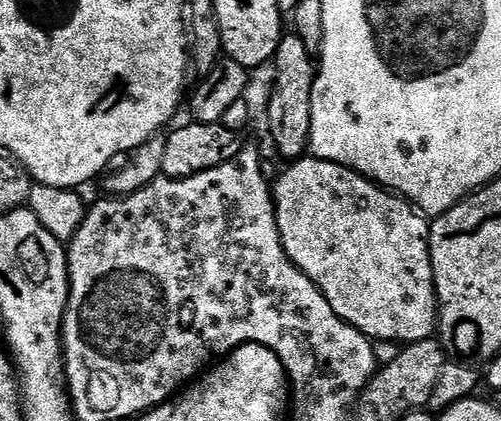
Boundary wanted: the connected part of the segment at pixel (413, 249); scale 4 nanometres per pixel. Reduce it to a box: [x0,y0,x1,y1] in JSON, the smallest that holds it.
[271,157,439,345]

